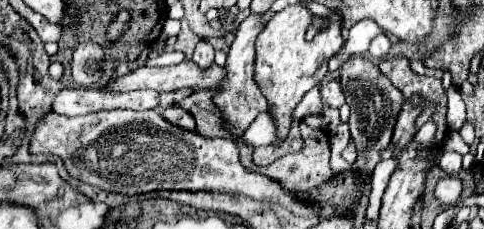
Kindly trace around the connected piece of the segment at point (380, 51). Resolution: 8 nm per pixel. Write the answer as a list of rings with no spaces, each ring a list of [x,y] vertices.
[[[377,35],[375,39],[371,39],[371,45],[369,45],[369,53],[375,57],[375,59],[385,59],[387,53],[391,49],[391,41],[385,37],[385,35]]]

